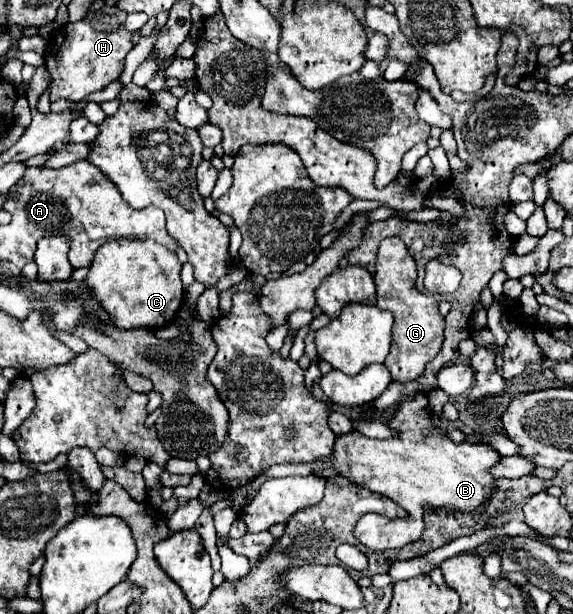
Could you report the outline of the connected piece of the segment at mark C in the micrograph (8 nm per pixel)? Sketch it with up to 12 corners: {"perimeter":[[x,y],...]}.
{"perimeter":[[108,241],[86,285],[120,329],[162,329],[184,289],[176,253]]}

